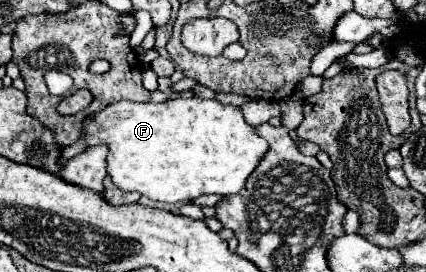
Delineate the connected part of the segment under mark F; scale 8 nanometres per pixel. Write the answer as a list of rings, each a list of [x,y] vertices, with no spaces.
[[[178,98],[178,100],[166,100],[166,102],[128,102],[128,100],[120,100],[120,102],[114,102],[110,106],[106,106],[104,110],[100,112],[94,112],[90,114],[84,124],[82,124],[82,138],[84,138],[84,148],[92,148],[92,146],[108,146],[108,156],[106,156],[106,164],[108,164],[108,176],[110,180],[114,182],[116,188],[120,188],[122,192],[140,192],[142,196],[150,198],[150,200],[158,200],[158,202],[168,202],[168,204],[184,204],[184,202],[192,202],[196,200],[198,196],[202,194],[222,194],[222,196],[230,196],[230,194],[236,194],[244,188],[246,184],[246,178],[254,172],[254,168],[258,166],[260,158],[266,154],[268,150],[268,142],[260,136],[254,134],[254,128],[248,126],[244,122],[244,116],[240,112],[238,106],[224,106],[216,100],[202,100],[202,98]]]

